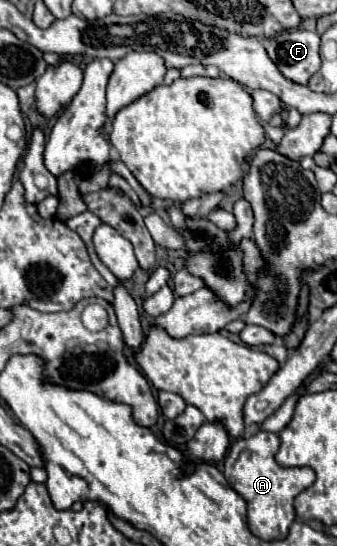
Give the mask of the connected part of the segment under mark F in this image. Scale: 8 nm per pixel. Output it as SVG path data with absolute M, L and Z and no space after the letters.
M283 31L267 41L267 55L293 83L307 85L321 67L319 35L315 31Z

